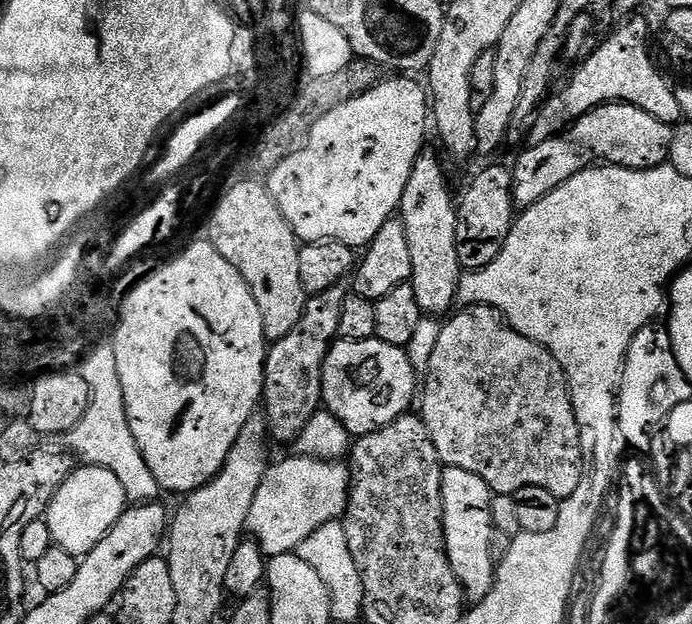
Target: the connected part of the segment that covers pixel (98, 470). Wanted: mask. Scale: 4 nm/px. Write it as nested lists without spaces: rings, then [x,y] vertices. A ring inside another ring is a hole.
[[[81,465],[73,469],[66,482],[59,487],[57,494],[45,512],[44,519],[50,527],[53,543],[71,556],[83,558],[116,525],[128,507],[122,482],[105,467]]]

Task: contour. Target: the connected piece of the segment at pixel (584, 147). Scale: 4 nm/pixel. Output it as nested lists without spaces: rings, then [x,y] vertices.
[[[603,104],[590,110],[581,120],[558,136],[546,142],[525,147],[525,152],[511,165],[512,193],[517,209],[534,206],[546,194],[562,186],[574,174],[593,167],[597,162],[607,162],[617,168],[658,168],[670,154],[673,125],[658,122],[633,104]]]

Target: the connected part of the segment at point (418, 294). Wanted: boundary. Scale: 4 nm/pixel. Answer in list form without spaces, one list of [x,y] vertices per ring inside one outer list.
[[[431,150],[420,153],[414,162],[414,170],[410,174],[410,182],[406,182],[406,190],[402,194],[402,202],[398,209],[398,218],[406,230],[406,246],[410,246],[410,266],[412,267],[411,285],[414,298],[418,298],[421,313],[428,318],[443,317],[443,312],[451,313],[452,304],[457,303],[456,295],[462,269],[458,262],[458,222],[456,221],[457,201],[454,192],[448,189],[448,176],[444,173],[444,164]]]

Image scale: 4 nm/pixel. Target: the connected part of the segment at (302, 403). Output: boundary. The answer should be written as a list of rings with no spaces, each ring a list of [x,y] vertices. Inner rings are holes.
[[[339,283],[322,294],[308,296],[302,318],[298,318],[298,326],[294,326],[286,338],[275,341],[267,349],[264,358],[262,413],[268,421],[268,431],[273,441],[281,440],[291,445],[321,411],[324,399],[322,366],[326,362],[326,354],[340,334],[338,321],[342,319],[342,302],[346,295],[344,288],[345,285]]]

